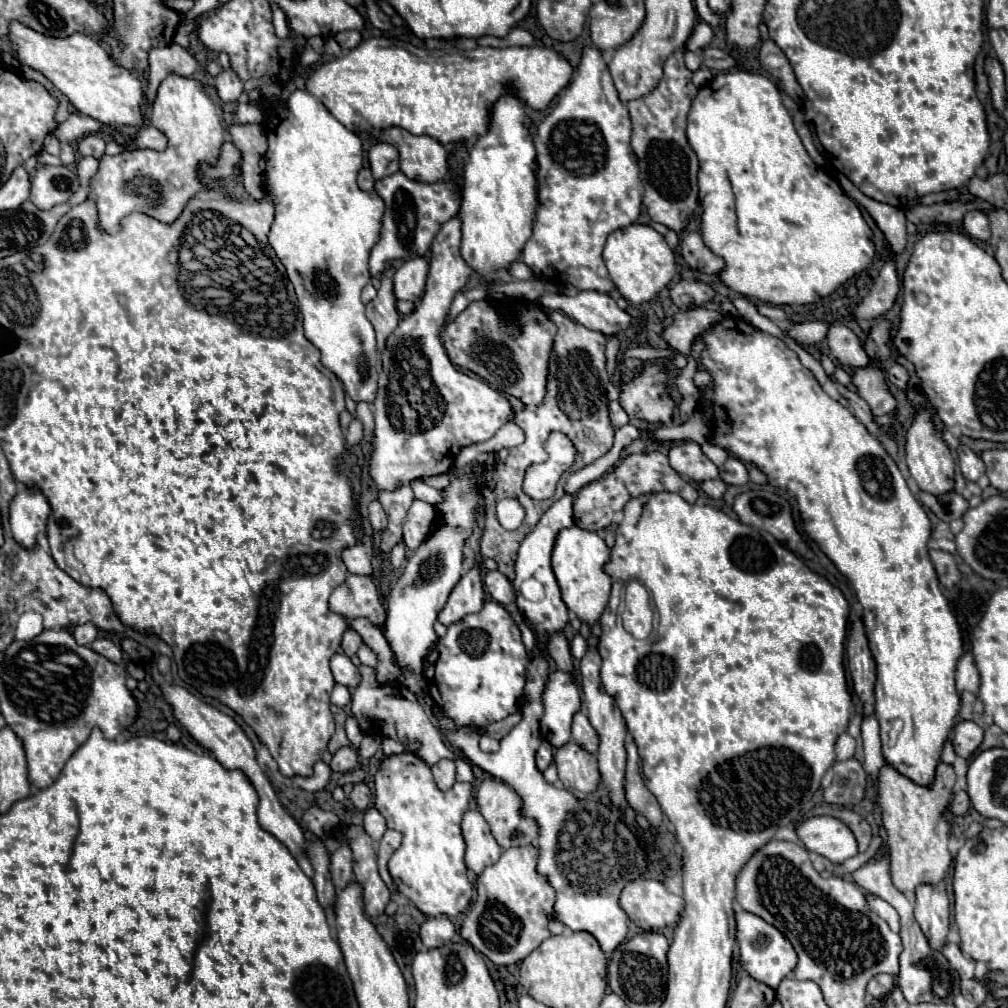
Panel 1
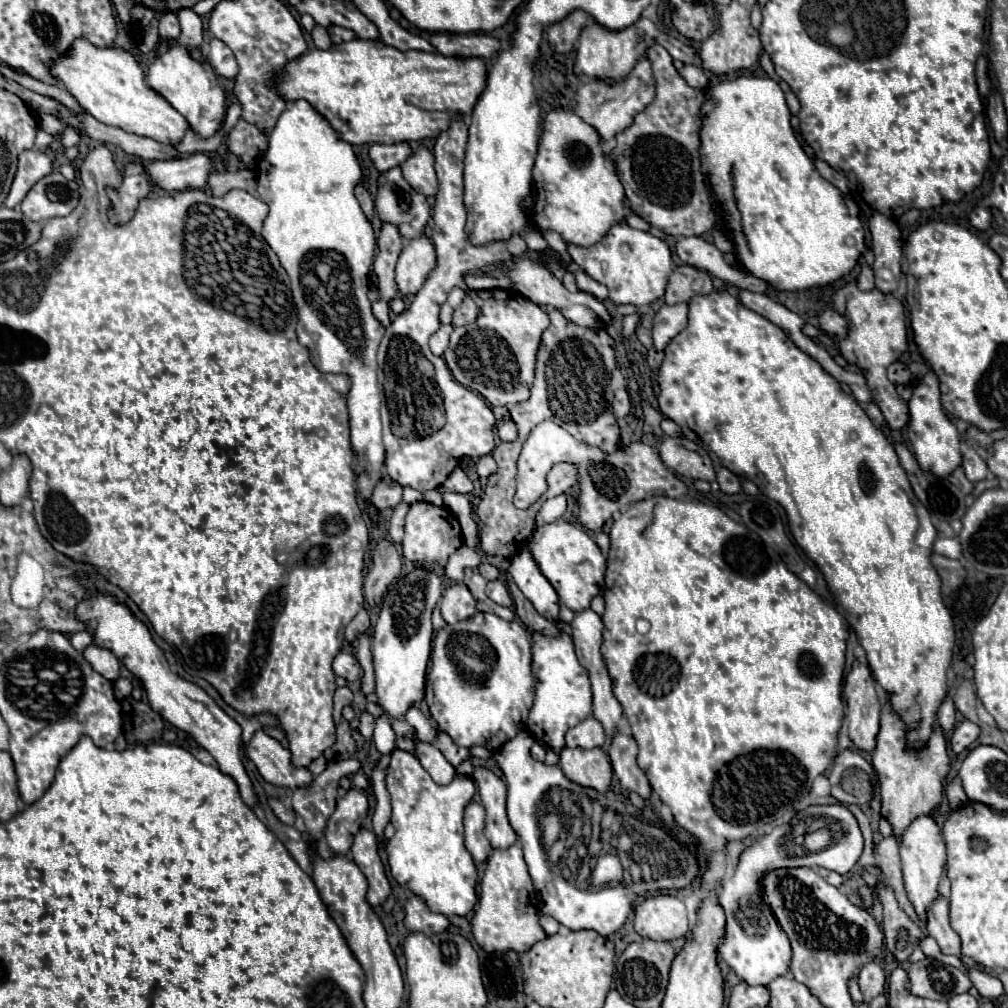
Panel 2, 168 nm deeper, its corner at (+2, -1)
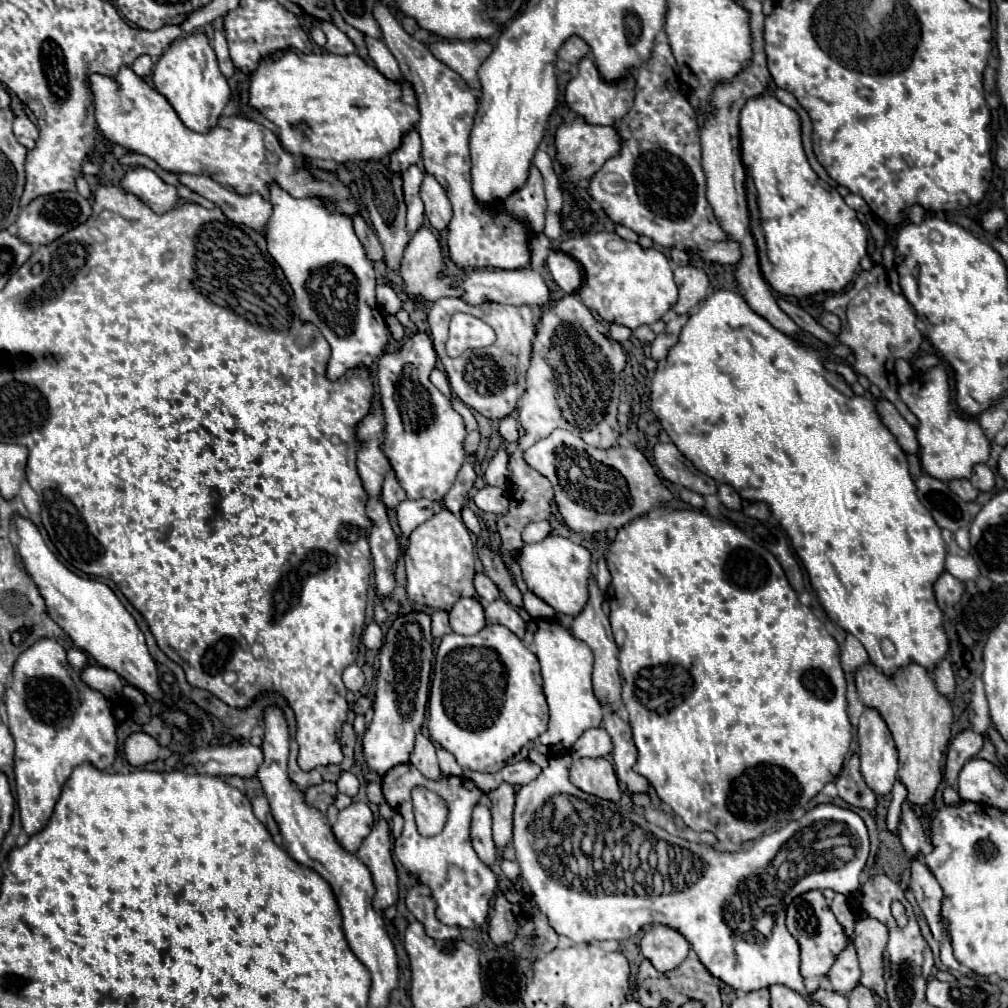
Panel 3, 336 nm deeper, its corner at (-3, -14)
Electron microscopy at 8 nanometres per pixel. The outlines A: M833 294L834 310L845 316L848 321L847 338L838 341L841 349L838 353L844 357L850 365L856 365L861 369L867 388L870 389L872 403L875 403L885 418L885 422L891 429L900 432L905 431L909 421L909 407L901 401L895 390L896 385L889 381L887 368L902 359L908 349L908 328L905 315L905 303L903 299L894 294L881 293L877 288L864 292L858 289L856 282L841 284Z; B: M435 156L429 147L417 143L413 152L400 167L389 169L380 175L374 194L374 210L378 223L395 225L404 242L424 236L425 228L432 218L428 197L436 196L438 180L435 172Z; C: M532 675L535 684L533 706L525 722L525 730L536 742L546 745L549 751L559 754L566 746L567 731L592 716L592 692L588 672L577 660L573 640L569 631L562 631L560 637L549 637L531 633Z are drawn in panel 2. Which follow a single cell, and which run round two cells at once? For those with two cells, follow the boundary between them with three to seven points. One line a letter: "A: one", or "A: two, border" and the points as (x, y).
A: one
B: two, border (401, 166), (402, 176), (416, 190), (422, 192), (427, 197)
C: one

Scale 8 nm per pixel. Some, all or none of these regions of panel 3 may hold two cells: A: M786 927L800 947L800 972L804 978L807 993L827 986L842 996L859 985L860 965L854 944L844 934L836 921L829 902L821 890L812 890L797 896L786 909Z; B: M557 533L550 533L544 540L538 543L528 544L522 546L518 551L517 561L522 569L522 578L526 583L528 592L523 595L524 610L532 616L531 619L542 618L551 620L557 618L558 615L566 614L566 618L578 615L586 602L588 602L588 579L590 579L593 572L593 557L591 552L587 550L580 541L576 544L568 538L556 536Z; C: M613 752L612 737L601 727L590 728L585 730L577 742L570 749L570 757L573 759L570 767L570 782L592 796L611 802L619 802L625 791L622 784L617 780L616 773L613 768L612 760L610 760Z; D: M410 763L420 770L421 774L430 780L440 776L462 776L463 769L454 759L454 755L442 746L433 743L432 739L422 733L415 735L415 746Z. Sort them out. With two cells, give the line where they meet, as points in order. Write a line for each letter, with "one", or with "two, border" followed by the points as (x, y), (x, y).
A: two, border (849, 940), (837, 954), (826, 972), (824, 985)
B: two, border (528, 591), (532, 591), (543, 599), (558, 614)
C: two, border (609, 758), (580, 757), (573, 761)
D: two, border (436, 745), (436, 756), (442, 773)

